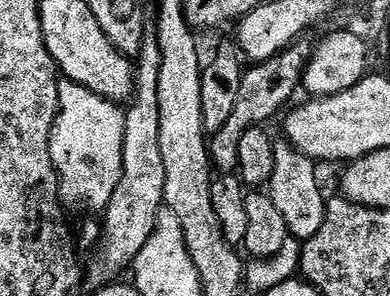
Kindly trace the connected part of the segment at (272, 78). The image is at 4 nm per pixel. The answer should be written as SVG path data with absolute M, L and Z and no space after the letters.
M296 42L273 58L260 64L251 64L244 71L241 91L237 94L237 106L233 106L229 122L225 122L225 126L221 126L221 130L214 133L209 140L211 166L216 173L234 173L239 166L243 135L251 128L266 125L266 120L273 119L279 111L282 113L292 103L290 100L294 98L295 91L300 91L301 74L307 68L307 62L311 59L313 51L310 43L308 45L303 43L307 42Z

